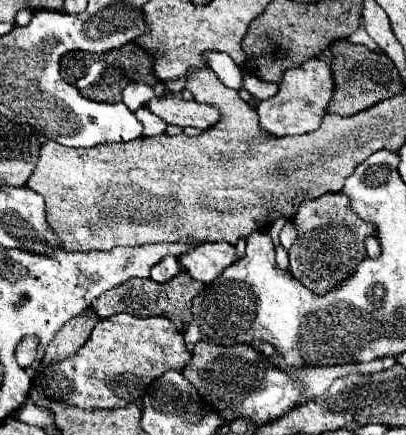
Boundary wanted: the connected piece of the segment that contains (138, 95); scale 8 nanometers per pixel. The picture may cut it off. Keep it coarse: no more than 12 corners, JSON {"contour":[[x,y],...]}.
{"contour":[[129,84],[123,104],[135,112],[155,98],[151,86]]}

